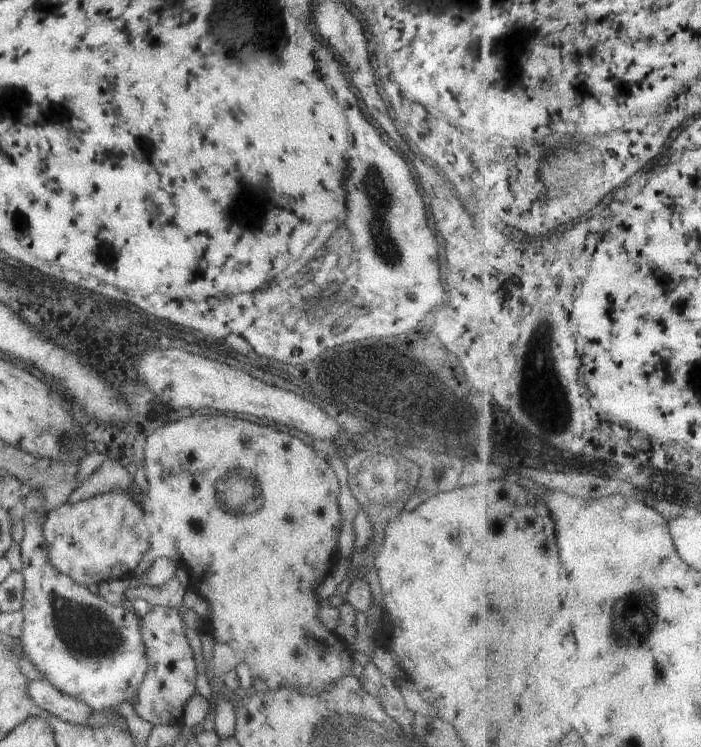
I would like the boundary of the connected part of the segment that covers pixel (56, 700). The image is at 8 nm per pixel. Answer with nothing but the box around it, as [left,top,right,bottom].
[27,679,94,726]

